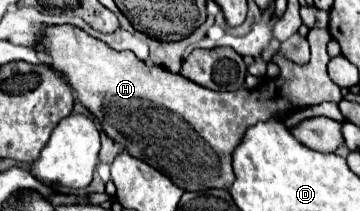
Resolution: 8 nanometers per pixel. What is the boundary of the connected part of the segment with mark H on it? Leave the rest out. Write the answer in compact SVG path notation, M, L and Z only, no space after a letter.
M72 24L42 26L40 42L36 48L52 58L52 68L66 78L68 86L76 92L82 106L90 110L90 114L100 122L102 130L106 132L110 140L122 144L130 156L166 174L182 190L206 190L206 188L228 188L232 184L234 172L232 172L230 154L238 146L248 126L254 126L256 122L268 120L268 118L282 118L286 112L302 108L302 106L312 106L326 100L332 100L332 102L342 100L340 86L336 86L328 78L328 72L326 72L326 64L330 60L326 52L326 44L332 40L328 29L310 30L308 41L311 59L308 64L300 66L276 54L272 60L280 66L278 78L274 80L264 78L262 86L258 86L256 90L240 88L236 92L214 92L214 90L208 90L204 86L190 82L188 78L180 74L172 74L160 66L148 66L142 60L138 60L132 52L118 52L110 48L108 44L104 44L102 40L86 34L82 28L72 26Z

